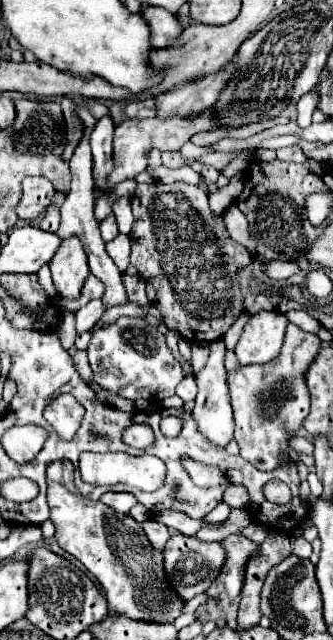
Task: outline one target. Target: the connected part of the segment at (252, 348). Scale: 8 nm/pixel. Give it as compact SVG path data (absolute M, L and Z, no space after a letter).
M259 310L249 316L235 346L239 366L265 364L279 356L289 320L277 310Z

